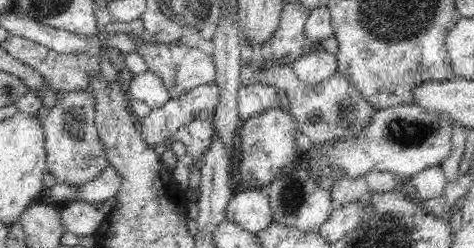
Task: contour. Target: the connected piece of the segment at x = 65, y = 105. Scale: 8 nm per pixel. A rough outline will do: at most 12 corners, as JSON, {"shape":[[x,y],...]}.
{"shape":[[91,88],[42,116],[46,171],[80,188],[111,166]]}

